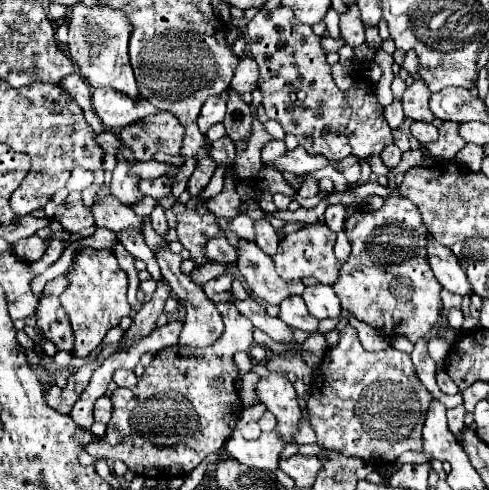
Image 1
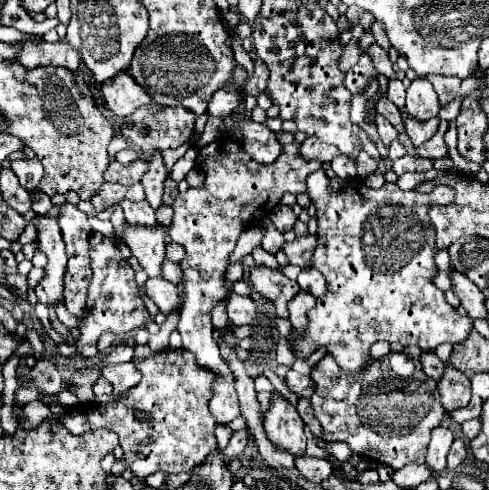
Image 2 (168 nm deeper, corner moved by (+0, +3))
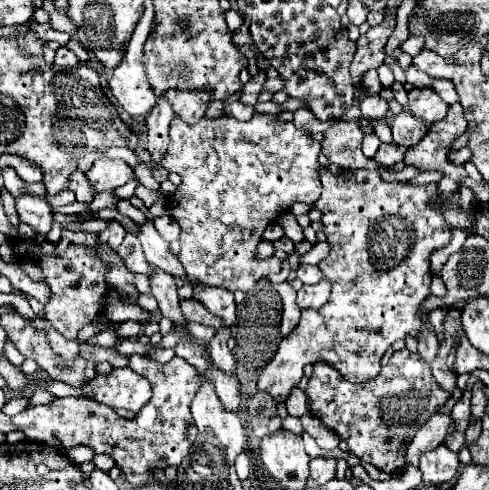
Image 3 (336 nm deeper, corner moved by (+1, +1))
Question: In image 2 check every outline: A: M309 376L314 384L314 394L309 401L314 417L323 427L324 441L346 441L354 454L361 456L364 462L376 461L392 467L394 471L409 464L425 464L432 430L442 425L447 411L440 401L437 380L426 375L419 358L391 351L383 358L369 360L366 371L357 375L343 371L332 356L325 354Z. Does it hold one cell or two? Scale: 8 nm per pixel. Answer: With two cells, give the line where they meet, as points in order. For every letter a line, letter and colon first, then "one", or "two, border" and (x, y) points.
A: one

